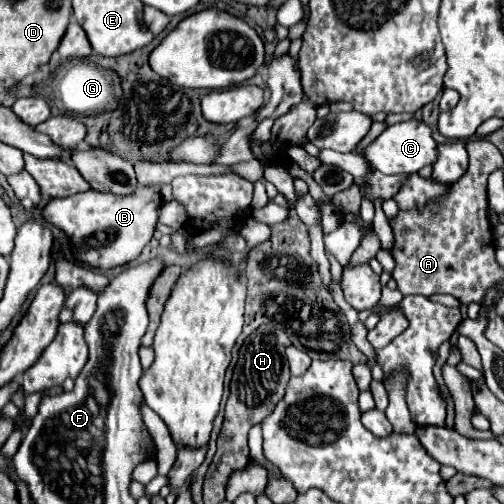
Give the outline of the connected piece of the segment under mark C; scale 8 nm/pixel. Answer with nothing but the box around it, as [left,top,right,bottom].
[364,119,436,173]

